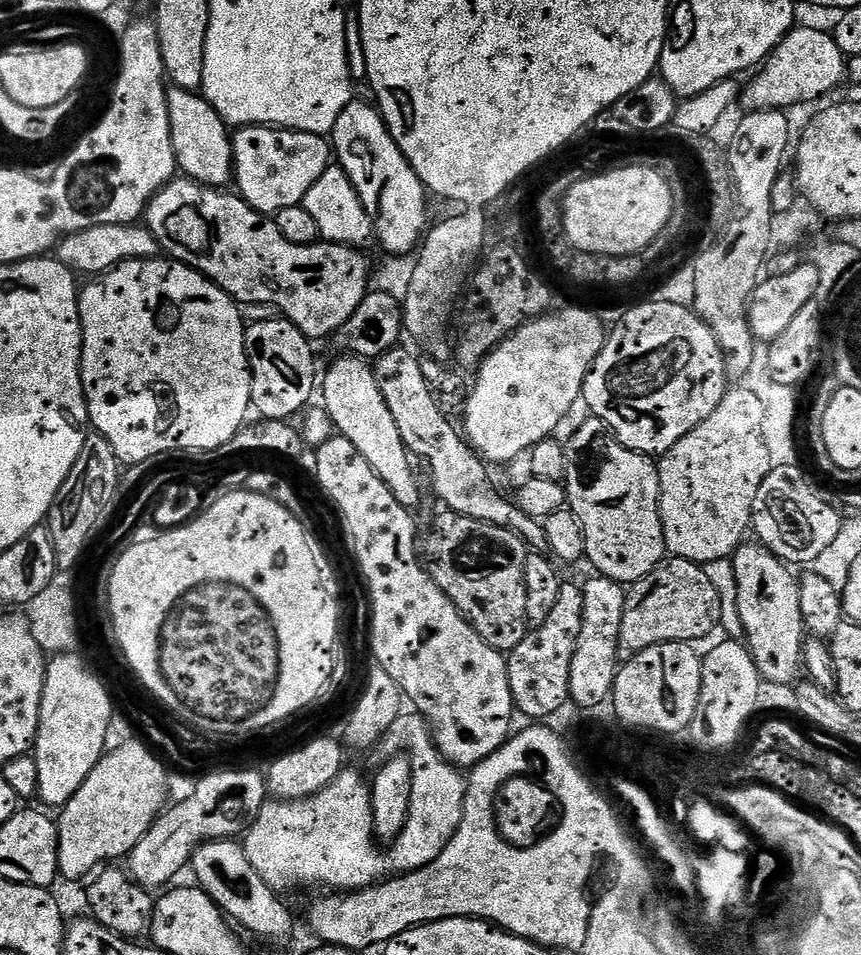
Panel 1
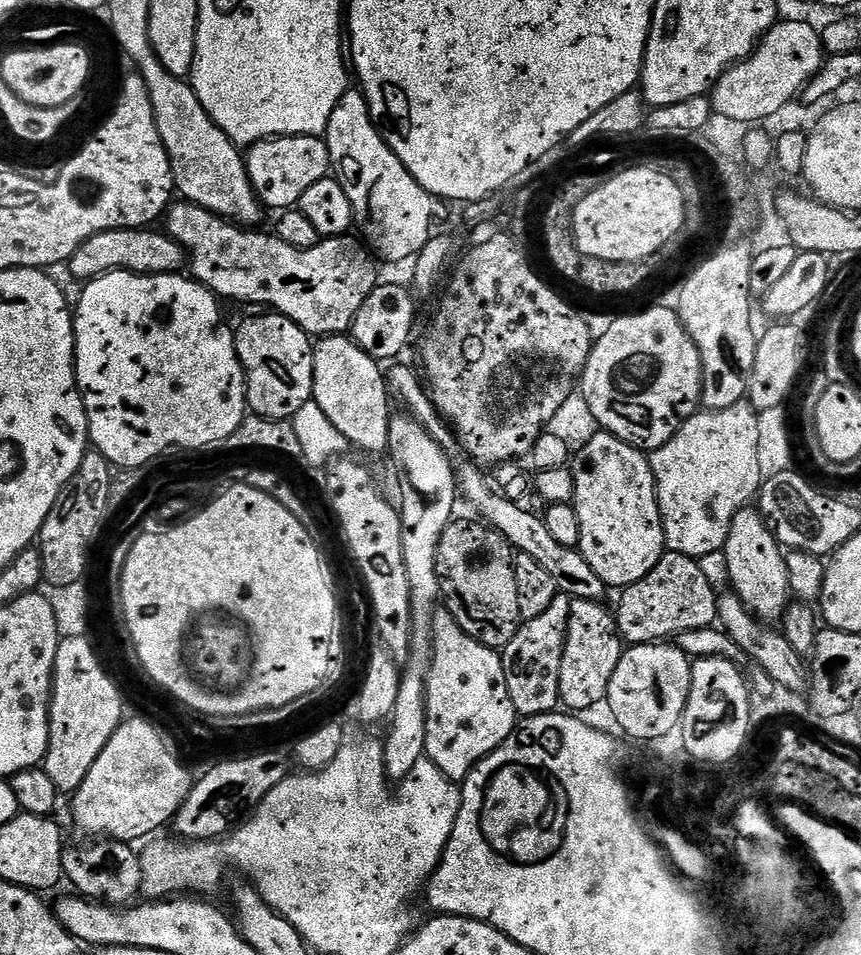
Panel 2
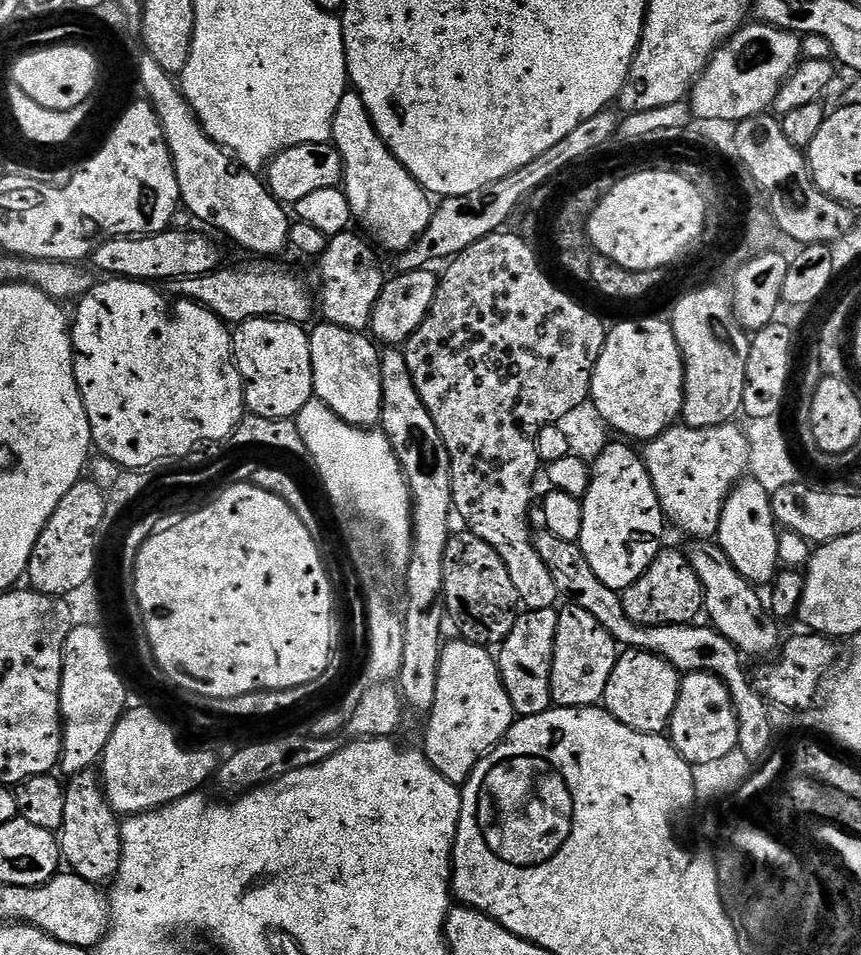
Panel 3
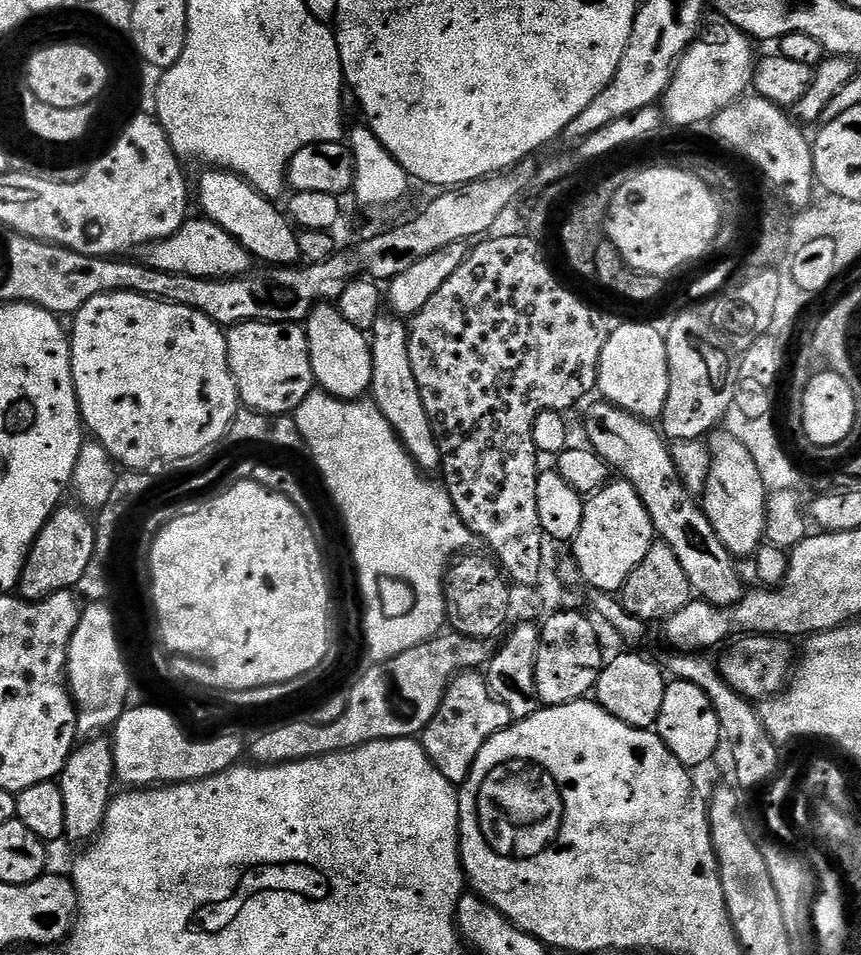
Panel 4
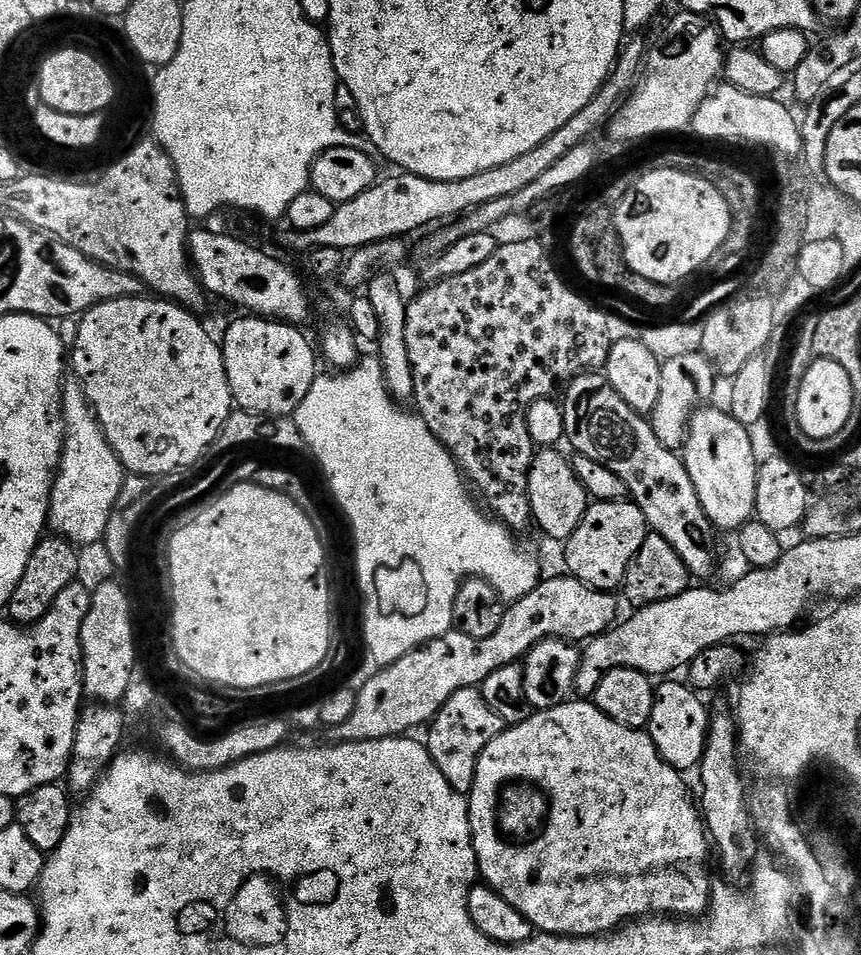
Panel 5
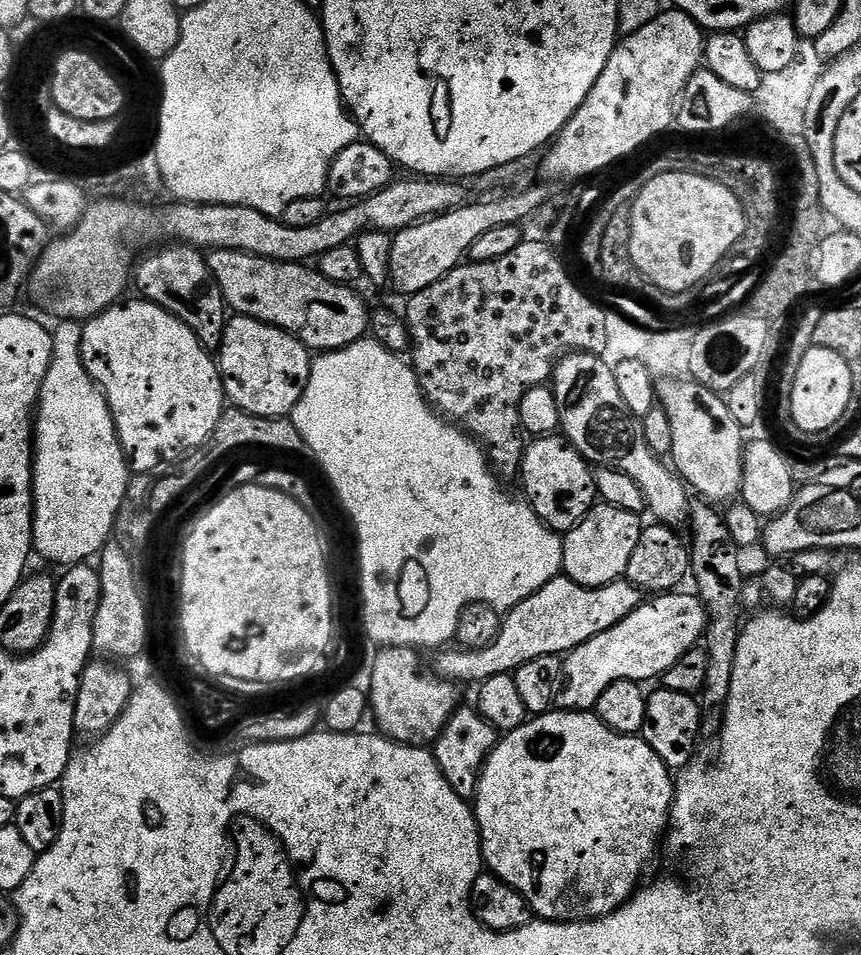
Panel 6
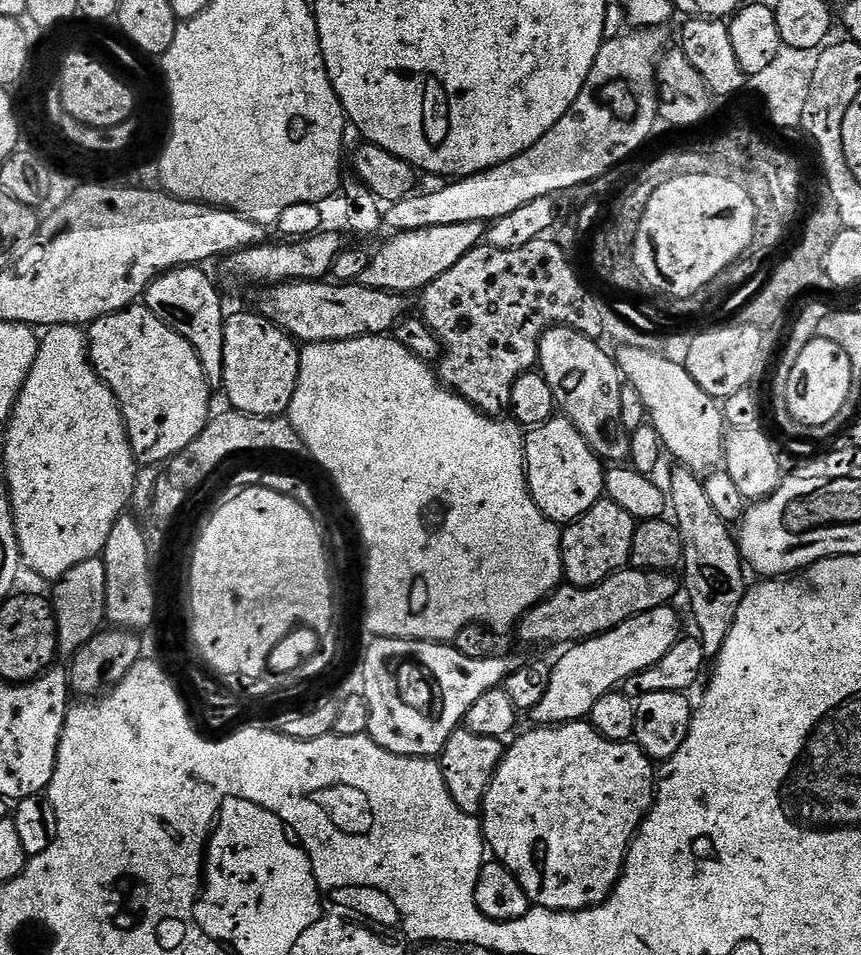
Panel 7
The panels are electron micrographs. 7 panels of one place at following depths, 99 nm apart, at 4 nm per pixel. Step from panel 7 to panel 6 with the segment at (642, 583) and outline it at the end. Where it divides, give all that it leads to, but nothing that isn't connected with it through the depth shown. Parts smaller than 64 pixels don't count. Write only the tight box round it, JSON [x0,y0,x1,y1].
[434,574,640,686]

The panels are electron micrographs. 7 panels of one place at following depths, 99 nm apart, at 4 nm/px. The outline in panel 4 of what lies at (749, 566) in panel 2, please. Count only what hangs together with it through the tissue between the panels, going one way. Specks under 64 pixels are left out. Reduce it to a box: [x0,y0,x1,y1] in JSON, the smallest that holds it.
[702,431,769,557]

